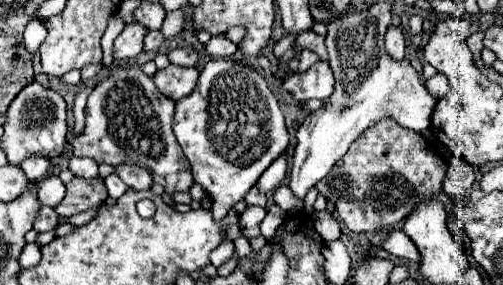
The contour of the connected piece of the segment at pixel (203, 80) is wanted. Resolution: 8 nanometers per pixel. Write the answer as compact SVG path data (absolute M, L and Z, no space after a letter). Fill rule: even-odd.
M215 59L203 67L195 91L189 97L181 99L175 107L173 131L179 145L183 147L185 157L191 163L195 183L199 183L211 199L211 211L215 219L221 219L225 211L229 211L237 201L243 201L249 189L257 185L261 173L289 145L289 133L285 127L283 113L279 109L275 95L267 87L265 77L259 71L233 59ZM245 141L249 143L249 147L241 147L241 143Z

